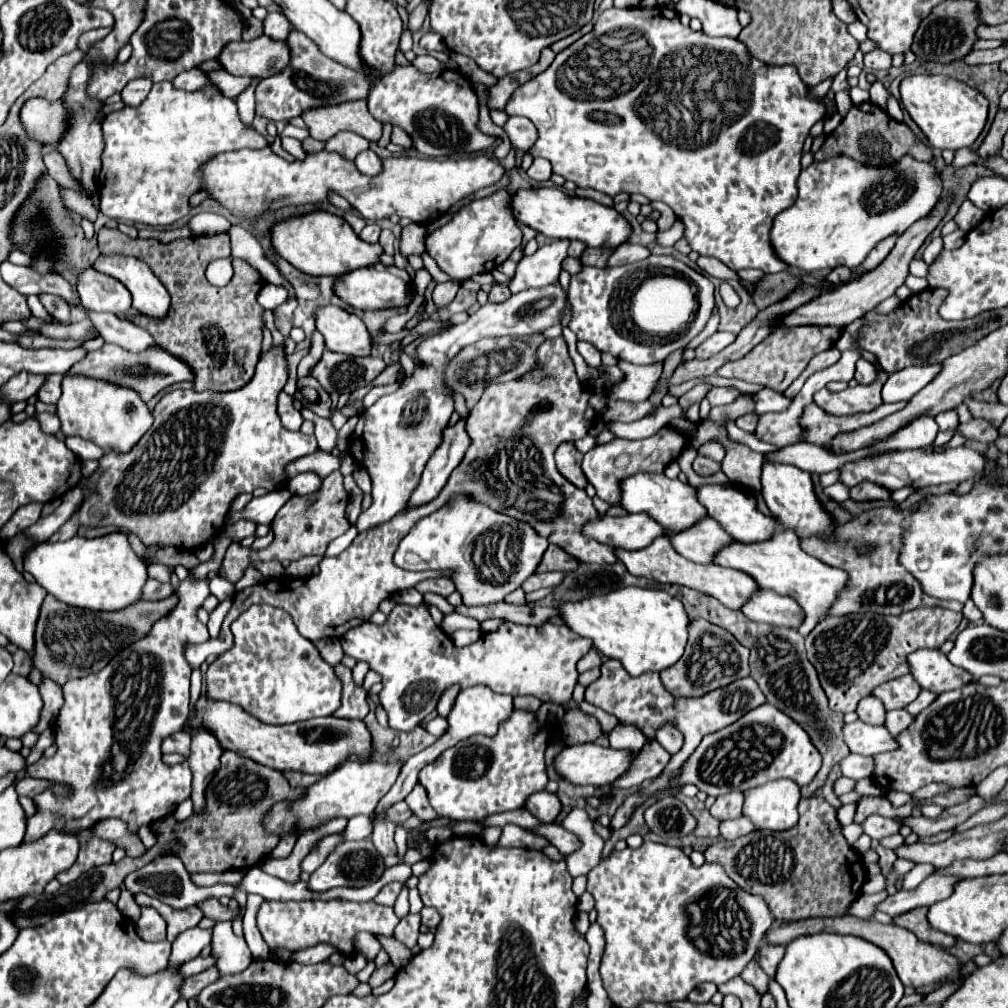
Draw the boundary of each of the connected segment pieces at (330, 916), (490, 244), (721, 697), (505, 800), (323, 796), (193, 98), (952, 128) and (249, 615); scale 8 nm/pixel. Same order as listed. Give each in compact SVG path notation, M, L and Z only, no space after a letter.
M345 899L333 901L265 901L257 913L257 925L263 939L271 949L287 947L289 951L299 951L313 947L317 943L331 943L339 947L341 953L353 951L353 935L359 931L373 931L371 919L397 919L393 907L377 905L375 901L353 903Z
M497 191L487 199L473 201L469 207L463 207L457 215L453 215L449 223L441 225L427 237L427 251L441 271L457 281L465 281L477 273L493 271L509 259L513 249L521 245L523 237L515 217L511 215L509 199L511 195L507 191Z
M609 659L601 665L601 677L585 689L585 701L589 701L595 707L601 707L609 715L615 715L619 723L635 723L649 739L655 737L655 731L665 721L675 721L677 729L685 735L685 747L683 747L683 761L685 761L691 755L691 751L695 751L695 747L701 743L705 735L715 733L735 723L747 711L763 705L765 695L759 691L759 685L751 677L745 677L727 687L711 691L699 699L679 699L677 701L663 687L659 673L643 673L639 677L631 677L617 659Z
M515 709L511 719L499 723L499 731L493 737L473 735L471 739L459 741L455 747L443 751L435 763L427 765L419 773L419 783L425 787L431 807L439 813L439 817L449 817L451 821L481 821L491 813L521 809L529 795L543 791L549 783L547 767L545 767L545 749L553 737L553 727L539 723L533 711Z
M345 761L333 773L325 775L321 781L307 787L307 795L303 799L295 803L277 803L267 815L265 829L269 833L279 833L279 837L283 837L295 823L303 829L309 829L309 827L319 827L321 823L327 823L329 819L335 819L335 817L351 819L355 815L373 815L379 799L393 787L395 779L399 777L401 767L403 767L401 761L395 761L395 763Z
M163 81L163 83L155 83L151 93L147 95L147 99L139 105L139 107L125 107L123 111L113 111L105 117L103 121L103 137L105 137L105 151L103 151L103 169L101 169L101 175L99 175L99 197L101 197L101 213L111 217L111 219L127 219L127 221L133 221L133 223L145 223L145 225L171 225L175 223L177 219L183 219L193 207L191 207L191 195L199 193L201 191L201 165L211 161L213 155L219 155L219 153L225 153L225 151L235 151L235 149L243 149L243 147L265 147L267 141L255 131L255 129L249 129L241 123L239 115L237 115L237 105L233 99L225 97L223 93L219 93L217 87L203 87L203 91L193 91L193 93L187 93L187 91L177 91L169 81Z
M945 75L905 77L901 81L901 103L911 119L925 133L931 147L953 151L961 147L971 147L977 141L989 113L989 101L981 91L975 91L973 87L967 87L965 83L949 79Z
M251 605L233 623L231 631L235 635L235 645L223 657L217 657L207 669L207 695L211 699L231 701L241 705L247 713L269 725L287 725L297 721L307 721L313 717L329 717L339 709L341 703L341 683L335 677L333 667L323 661L319 651L311 641L307 641L295 627L289 613L271 605Z

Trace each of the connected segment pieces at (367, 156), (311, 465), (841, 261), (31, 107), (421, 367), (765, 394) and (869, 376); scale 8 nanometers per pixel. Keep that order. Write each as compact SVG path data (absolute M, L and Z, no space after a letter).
M371 149L359 153L357 159L355 159L355 165L367 177L375 177L375 175L379 175L379 171L383 171L381 169L381 159Z
M315 451L307 457L301 457L297 461L293 461L291 465L287 465L287 475L295 477L299 473L305 473L305 471L313 471L317 473L321 479L325 479L329 473L333 473L335 469L339 469L341 461L339 457L335 455L329 455L329 453L323 453L323 451Z
M903 155L899 163L887 167L867 167L863 163L855 163L855 159L851 157L835 157L813 161L807 169L801 171L797 187L799 197L793 207L779 213L773 221L771 243L785 263L811 273L817 269L835 269L839 265L849 269L861 265L879 241L891 235L901 235L915 221L929 215L929 211L937 205L941 197L943 181L935 165L917 161L911 155Z
M29 99L21 109L21 121L33 139L51 145L63 137L67 109L61 99L49 103L45 99Z
M559 283L543 289L527 289L517 295L511 295L503 303L489 301L479 309L479 313L469 315L465 323L453 325L435 335L427 335L415 347L415 357L419 365L415 367L413 375L405 377L401 381L401 387L393 395L385 395L373 407L365 409L359 417L355 433L351 435L351 455L361 467L369 471L373 481L373 503L355 521L359 533L387 523L405 507L407 499L411 497L411 491L421 479L429 457L441 445L443 429L447 427L447 421L455 411L455 399L451 397L451 389L443 381L443 373L449 361L463 347L477 343L483 337L513 337L545 331L561 323L563 305L565 293Z
M763 387L759 393L751 395L751 399L753 399L753 403L755 403L757 415L769 413L769 411L775 411L775 413L785 411L785 409L789 407L789 403L791 403L785 395L777 393L777 391L771 391L771 389L765 389L765 387Z
M859 359L859 361L857 361L857 383L861 383L861 385L869 385L869 383L873 383L875 379L877 379L877 371L875 371L875 367L873 367L869 361Z

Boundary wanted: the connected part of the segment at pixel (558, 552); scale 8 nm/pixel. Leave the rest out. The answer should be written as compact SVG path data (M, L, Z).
M549 545L549 549L543 555L543 561L539 563L539 571L537 573L543 573L543 571L563 571L563 573L569 573L569 571L577 569L577 565L579 563L571 555L567 555L561 547Z

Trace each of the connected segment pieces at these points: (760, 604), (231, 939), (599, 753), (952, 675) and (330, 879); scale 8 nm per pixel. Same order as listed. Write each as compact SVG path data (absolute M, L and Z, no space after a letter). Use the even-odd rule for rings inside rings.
M763 589L751 595L751 599L741 607L741 613L751 621L789 627L789 629L797 629L805 619L803 609L799 609L795 599L785 595L775 595L773 591L763 591Z
M217 923L213 927L213 955L217 955L217 969L221 971L221 975L227 973L239 973L243 969L247 969L253 961L251 951L247 949L245 939L239 939L233 931L231 931L231 923Z
M597 743L565 747L557 759L557 771L569 783L611 787L621 775L629 771L637 753L629 749L611 749Z
M919 649L911 653L909 665L917 683L937 695L949 689L959 689L973 681L967 671L955 667L939 649Z
M371 839L367 841L345 841L341 843L329 857L327 861L311 875L307 887L313 891L313 893L323 893L323 891L329 891L333 887L365 887L365 885L371 885L375 881L381 879L385 871L385 863L383 863L383 857L375 851L375 845L371 843Z

